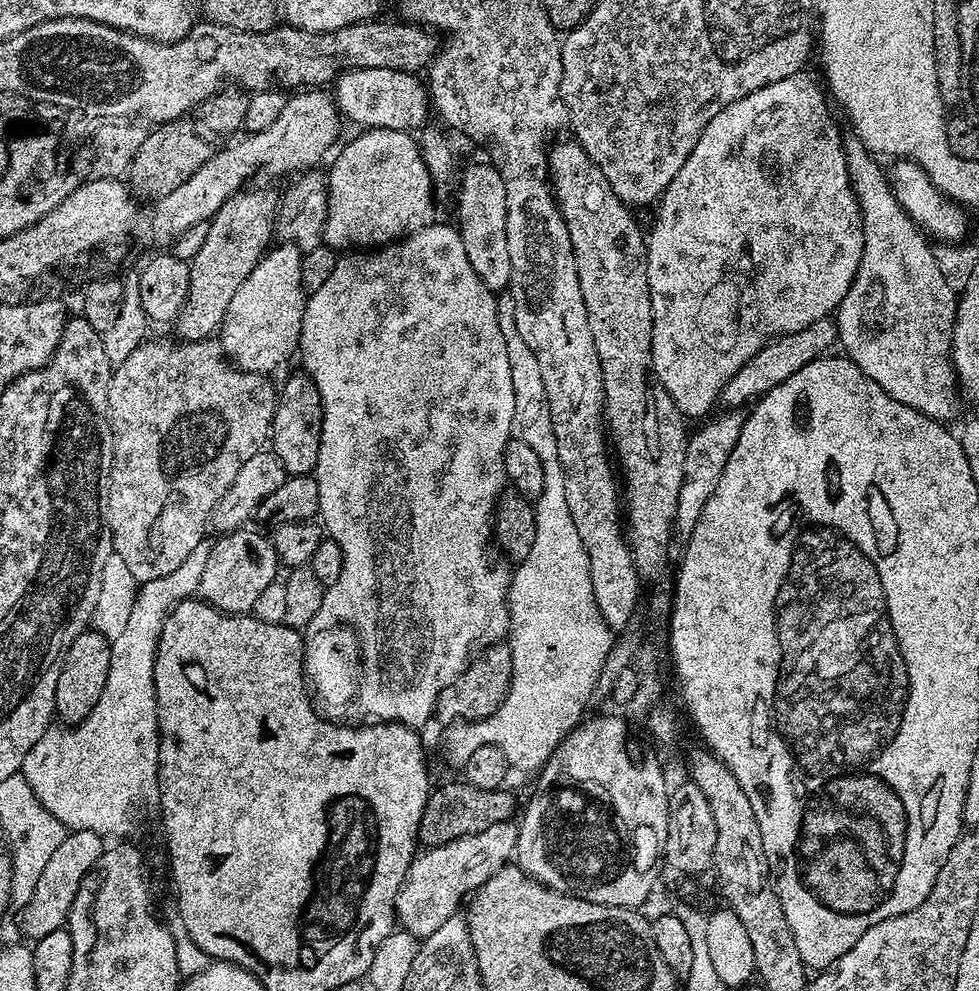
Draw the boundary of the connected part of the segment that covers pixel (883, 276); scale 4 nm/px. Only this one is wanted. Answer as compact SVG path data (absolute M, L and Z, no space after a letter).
M857 138L845 139L844 153L848 177L860 207L864 249L858 274L834 313L839 347L844 347L841 348L843 355L853 360L867 376L874 378L874 382L878 382L878 386L882 386L882 390L889 392L895 400L932 420L949 422L955 418L961 400L951 358L957 289L942 274L929 237L916 227L906 210L902 210L898 198L892 193L885 169L880 169L881 161Z

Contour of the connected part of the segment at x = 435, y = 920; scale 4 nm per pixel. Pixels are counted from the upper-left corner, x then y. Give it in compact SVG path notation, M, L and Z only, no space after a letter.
M515 823L494 824L481 833L421 851L406 870L406 878L398 890L396 918L399 927L417 938L434 934L442 922L457 915L459 908L456 907L460 903L463 905L497 869L513 859L519 833Z

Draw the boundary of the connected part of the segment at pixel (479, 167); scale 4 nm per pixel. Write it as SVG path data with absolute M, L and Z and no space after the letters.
M492 163L472 164L461 173L458 198L458 231L466 249L470 266L493 294L500 294L511 285L510 250L506 241L506 186L499 169Z

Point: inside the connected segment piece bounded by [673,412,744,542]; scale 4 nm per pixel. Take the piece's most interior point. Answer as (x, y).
(708, 450)

